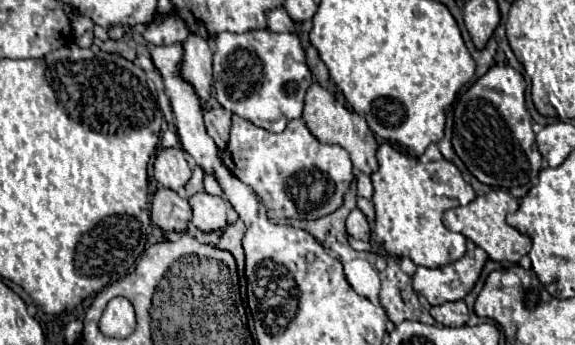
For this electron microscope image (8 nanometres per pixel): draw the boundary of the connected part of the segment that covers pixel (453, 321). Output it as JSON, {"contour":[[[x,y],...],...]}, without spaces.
{"contour":[[[465,301],[447,302],[439,305],[439,307],[433,307],[431,315],[433,315],[433,319],[437,323],[447,325],[447,327],[461,327],[461,325],[465,325],[469,321]]]}

